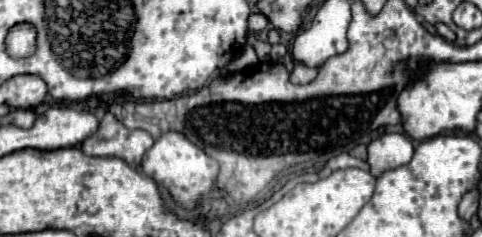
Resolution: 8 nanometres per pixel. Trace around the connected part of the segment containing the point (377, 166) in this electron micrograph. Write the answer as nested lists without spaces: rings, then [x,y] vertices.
[[[382,134],[368,144],[368,164],[374,176],[380,176],[386,170],[404,166],[414,156],[412,138],[406,134]]]

